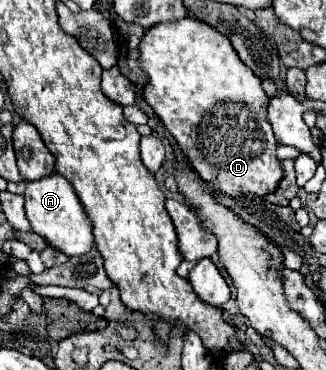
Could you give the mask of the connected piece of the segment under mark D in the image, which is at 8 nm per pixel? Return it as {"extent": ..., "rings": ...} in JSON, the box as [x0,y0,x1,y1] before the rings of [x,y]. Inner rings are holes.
{"extent":[140,16,284,198],"rings":[[[190,16],[178,22],[156,24],[140,42],[140,66],[148,74],[148,86],[144,88],[146,102],[176,138],[198,176],[214,192],[232,198],[264,198],[278,188],[284,170],[276,158],[278,140],[266,114],[268,96],[262,90],[260,78],[242,64],[226,36]]]}

